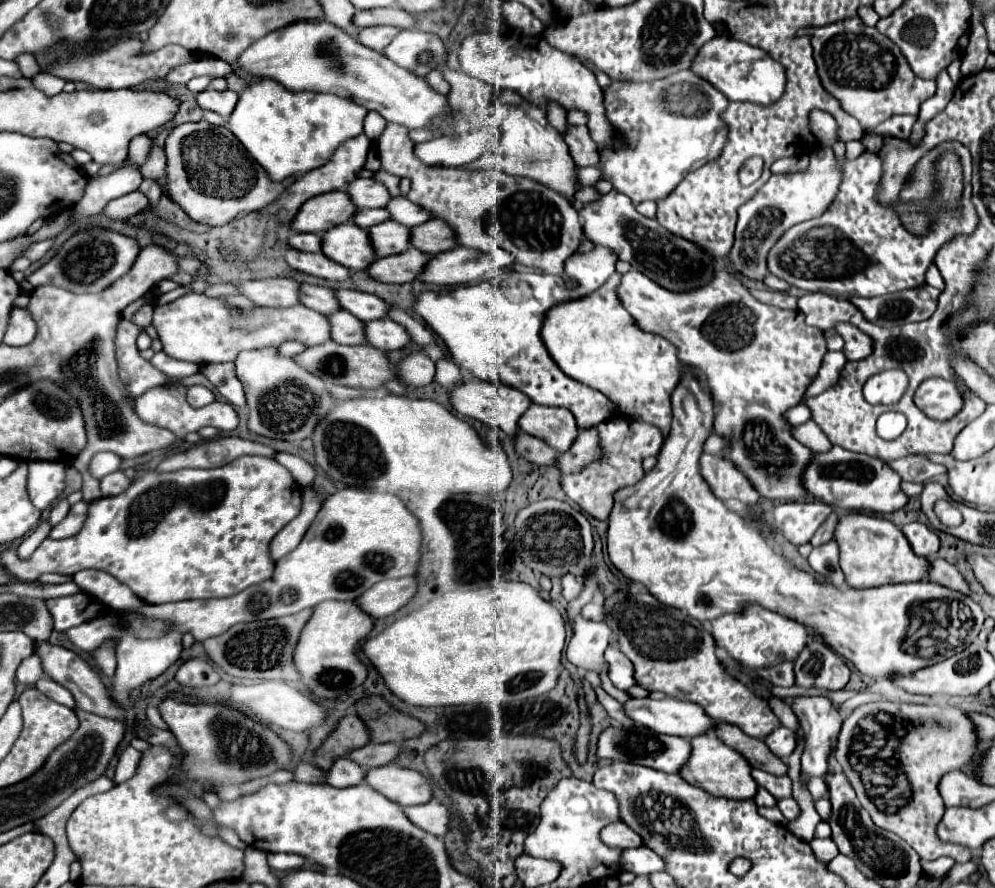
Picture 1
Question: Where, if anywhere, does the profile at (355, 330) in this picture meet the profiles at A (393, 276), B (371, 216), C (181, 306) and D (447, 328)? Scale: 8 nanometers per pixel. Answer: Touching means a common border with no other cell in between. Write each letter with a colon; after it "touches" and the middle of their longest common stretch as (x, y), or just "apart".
A: apart
B: apart
C: touches (330, 327)
D: apart

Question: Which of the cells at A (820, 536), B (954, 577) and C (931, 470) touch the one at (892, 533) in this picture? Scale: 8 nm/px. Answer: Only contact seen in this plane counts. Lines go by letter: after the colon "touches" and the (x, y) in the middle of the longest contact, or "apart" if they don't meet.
A: touches (836, 526)
B: touches (930, 568)
C: apart

